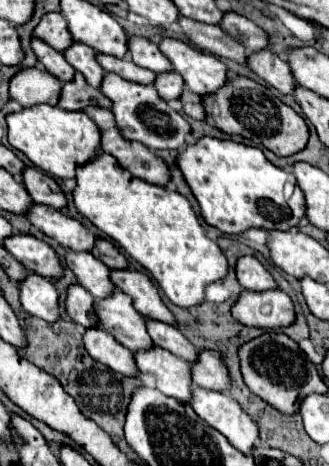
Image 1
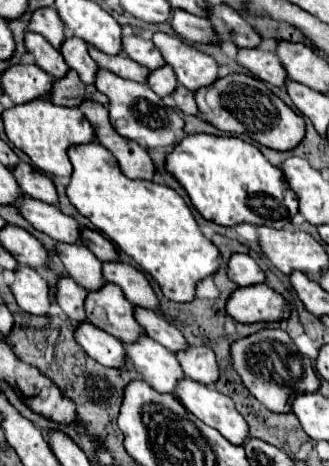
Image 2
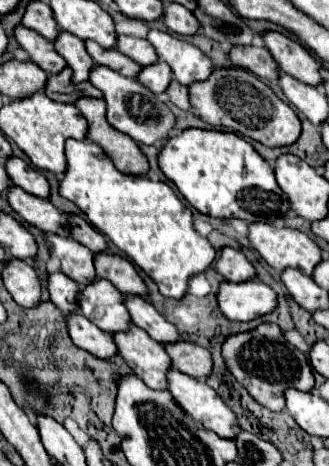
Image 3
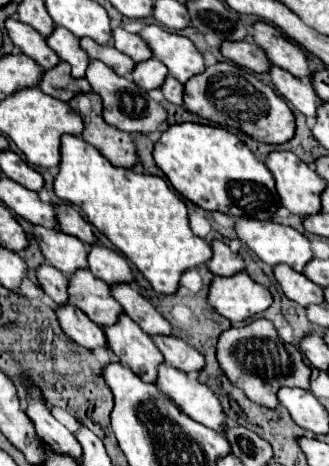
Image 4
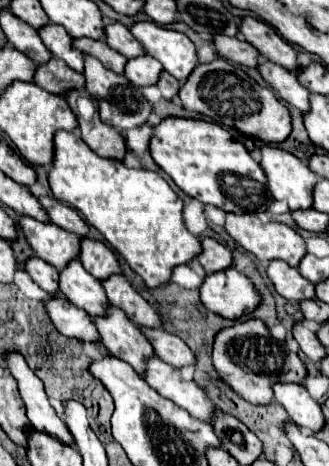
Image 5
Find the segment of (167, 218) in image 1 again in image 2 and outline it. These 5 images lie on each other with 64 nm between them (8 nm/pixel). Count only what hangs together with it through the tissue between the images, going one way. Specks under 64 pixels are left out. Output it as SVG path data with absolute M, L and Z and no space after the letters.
M98 142L70 148L68 154L74 172L66 194L74 208L142 266L160 284L168 300L192 302L196 298L196 284L218 272L220 252L200 232L184 198L168 186L130 180L116 164L116 158Z

